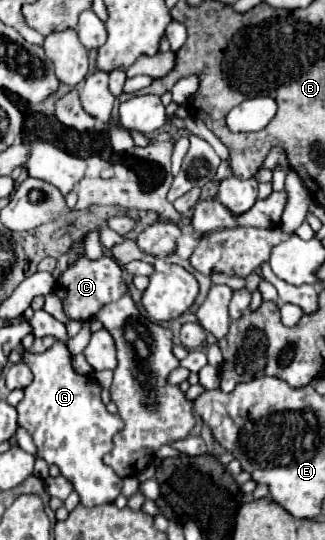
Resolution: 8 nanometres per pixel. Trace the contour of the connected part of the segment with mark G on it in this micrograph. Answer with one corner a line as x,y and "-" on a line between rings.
56,342
42,354
26,352
24,362
30,366
34,380
24,390
26,396
16,408
18,426
32,436
38,446
38,456
48,464
56,464
62,476
74,484
84,506
114,502
122,490
122,478
114,474
102,458
110,452
112,436
122,428
122,420
102,404
100,386
90,376
74,372
64,342

